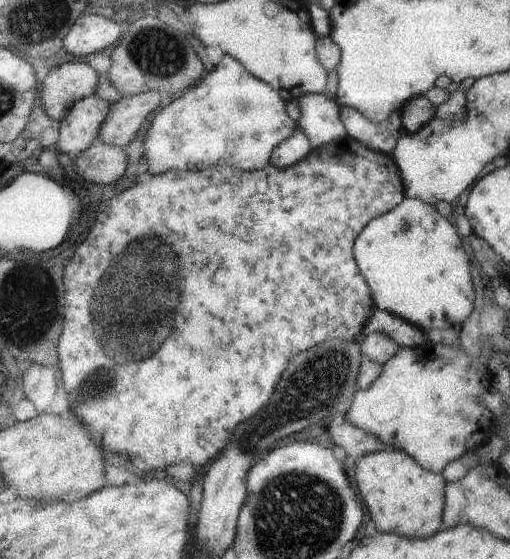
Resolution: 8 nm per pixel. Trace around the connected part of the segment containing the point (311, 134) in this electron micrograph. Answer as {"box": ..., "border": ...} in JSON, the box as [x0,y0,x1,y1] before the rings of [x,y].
{"box":[298,94,347,149],"border":[[[306,94],[298,99],[301,105],[301,118],[299,119],[299,128],[308,136],[311,146],[314,149],[323,147],[326,144],[332,144],[337,140],[347,137],[347,132],[343,128],[339,117],[339,106],[328,99],[324,94]]]}

